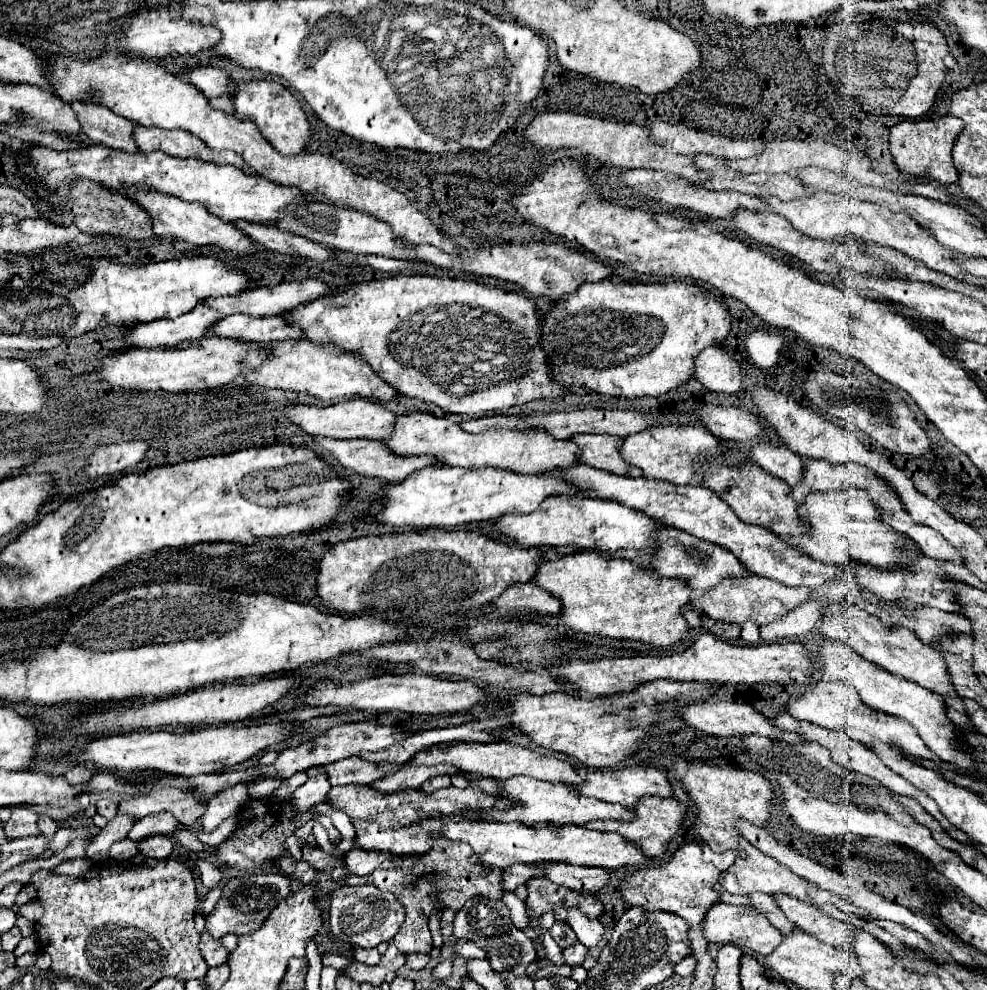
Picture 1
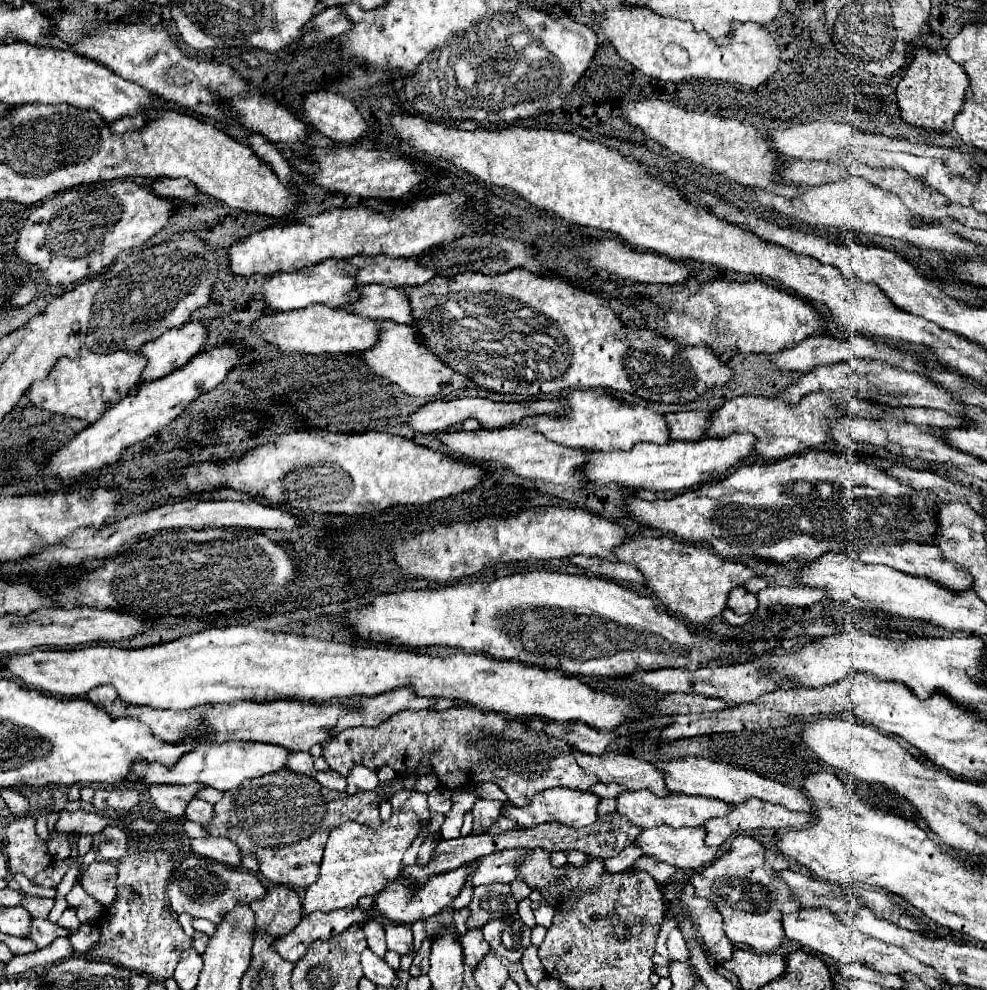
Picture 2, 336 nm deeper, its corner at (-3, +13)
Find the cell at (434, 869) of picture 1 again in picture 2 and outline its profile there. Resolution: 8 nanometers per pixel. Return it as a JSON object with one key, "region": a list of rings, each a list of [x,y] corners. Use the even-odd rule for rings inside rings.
{"region":[[[514,880],[514,882],[510,884],[510,890],[512,890],[512,898],[518,900],[518,902],[524,900],[524,898],[528,898],[530,892],[532,892],[524,882],[518,882],[518,880]]]}

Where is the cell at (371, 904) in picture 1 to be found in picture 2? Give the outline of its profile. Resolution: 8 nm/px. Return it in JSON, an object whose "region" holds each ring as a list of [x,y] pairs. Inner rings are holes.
{"region":[[[466,866],[450,870],[446,874],[434,874],[424,884],[410,884],[412,878],[398,876],[396,880],[386,882],[386,886],[374,896],[376,912],[390,924],[406,924],[412,926],[418,920],[428,920],[430,916],[438,914],[446,908],[462,890],[462,878],[466,878]]]}

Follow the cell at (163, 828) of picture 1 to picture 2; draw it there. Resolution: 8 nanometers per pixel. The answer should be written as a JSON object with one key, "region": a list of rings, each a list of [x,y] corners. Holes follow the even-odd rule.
{"region":[[[198,798],[190,800],[188,806],[186,806],[186,818],[192,820],[192,822],[198,822],[198,824],[206,824],[212,818],[212,814],[214,814],[212,804],[198,800]]]}

